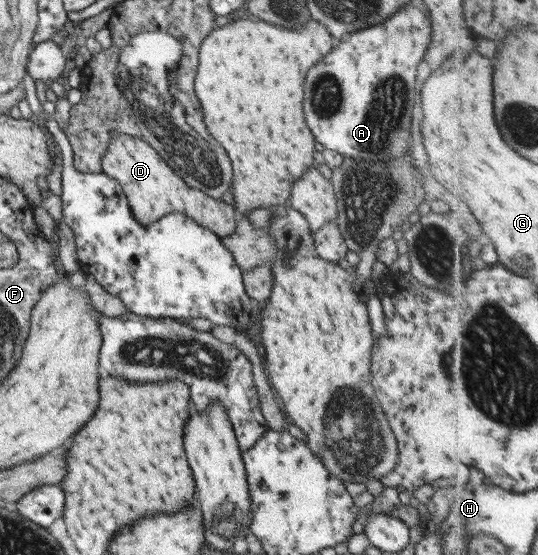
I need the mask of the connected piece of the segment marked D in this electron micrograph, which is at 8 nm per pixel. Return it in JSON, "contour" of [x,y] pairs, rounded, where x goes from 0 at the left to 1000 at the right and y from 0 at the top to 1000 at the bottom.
{"contour":[[[232,241],[212,243],[186,295],[190,312],[217,324],[247,393],[260,404],[273,405],[307,386],[336,382],[407,429],[433,423],[444,389],[435,373],[348,335],[266,252]]]}

